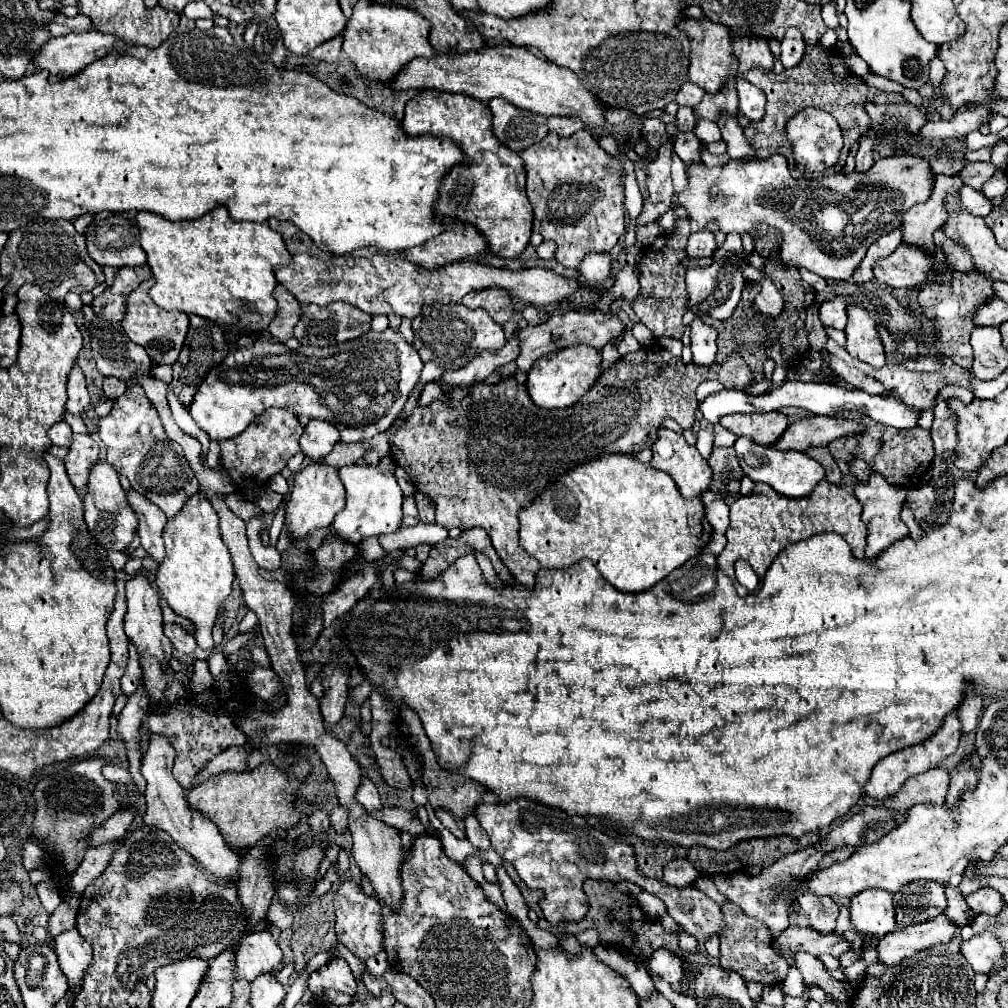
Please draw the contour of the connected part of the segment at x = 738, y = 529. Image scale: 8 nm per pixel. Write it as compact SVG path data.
M821 480L817 488L803 498L779 496L771 486L755 484L753 494L741 496L731 504L731 524L729 524L729 530L725 532L727 546L717 556L717 566L723 574L727 574L733 580L739 596L744 597L749 594L749 591L735 580L735 570L733 570L739 558L747 560L753 566L759 580L763 580L767 568L783 548L821 532L841 534L845 542L851 546L853 556L863 558L867 526L861 520L861 510L863 510L861 502L849 490L829 484L827 480Z

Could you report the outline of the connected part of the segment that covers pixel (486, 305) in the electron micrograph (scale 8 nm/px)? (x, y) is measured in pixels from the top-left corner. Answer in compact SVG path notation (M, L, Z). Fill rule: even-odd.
M499 286L471 292L471 294L463 296L461 304L467 308L483 308L497 324L503 324L513 316L511 296Z

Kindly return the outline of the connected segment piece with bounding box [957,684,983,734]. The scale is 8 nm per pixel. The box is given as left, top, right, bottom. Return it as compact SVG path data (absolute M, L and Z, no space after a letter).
M965 684L967 688L967 700L963 702L963 706L959 708L959 722L961 722L961 734L969 734L977 728L977 720L979 720L979 712L983 702L979 702L979 694L971 692L971 684Z

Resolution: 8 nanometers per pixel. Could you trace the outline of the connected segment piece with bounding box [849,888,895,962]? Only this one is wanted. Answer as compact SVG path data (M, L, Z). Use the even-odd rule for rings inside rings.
M863 890L849 902L851 930L871 936L871 962L877 962L877 942L895 928L895 906L889 892Z

